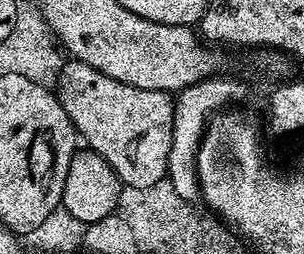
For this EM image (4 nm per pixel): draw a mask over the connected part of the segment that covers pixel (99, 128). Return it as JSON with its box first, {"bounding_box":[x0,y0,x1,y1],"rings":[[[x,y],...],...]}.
{"bounding_box":[56,61,175,189],"rings":[[[77,61],[63,62],[60,77],[56,84],[56,94],[64,113],[68,113],[70,124],[80,136],[89,150],[100,153],[108,165],[117,173],[119,179],[127,187],[148,189],[148,185],[156,185],[167,178],[168,155],[172,149],[172,123],[174,121],[175,96],[168,91],[149,91],[136,89],[136,85],[124,85],[124,81],[116,81],[100,69],[92,69],[92,65]]]}

